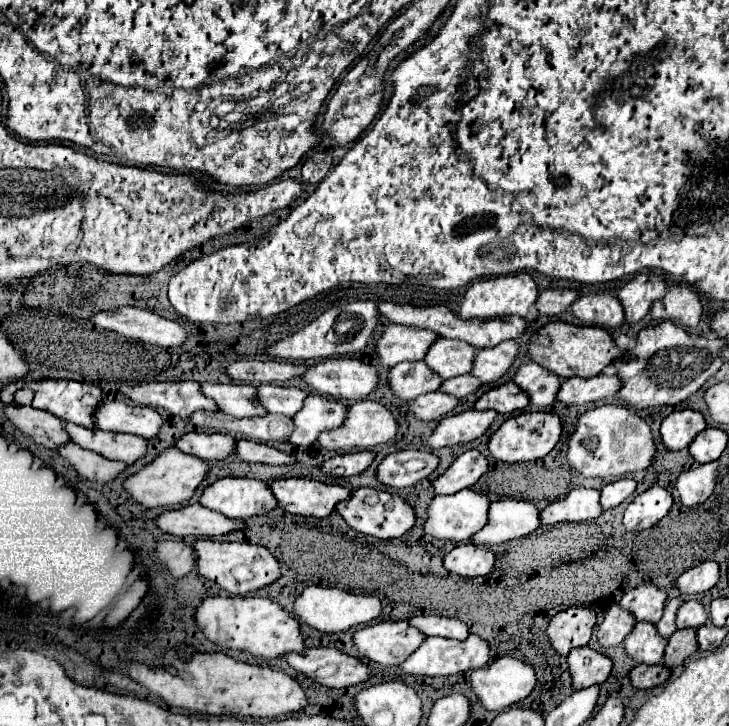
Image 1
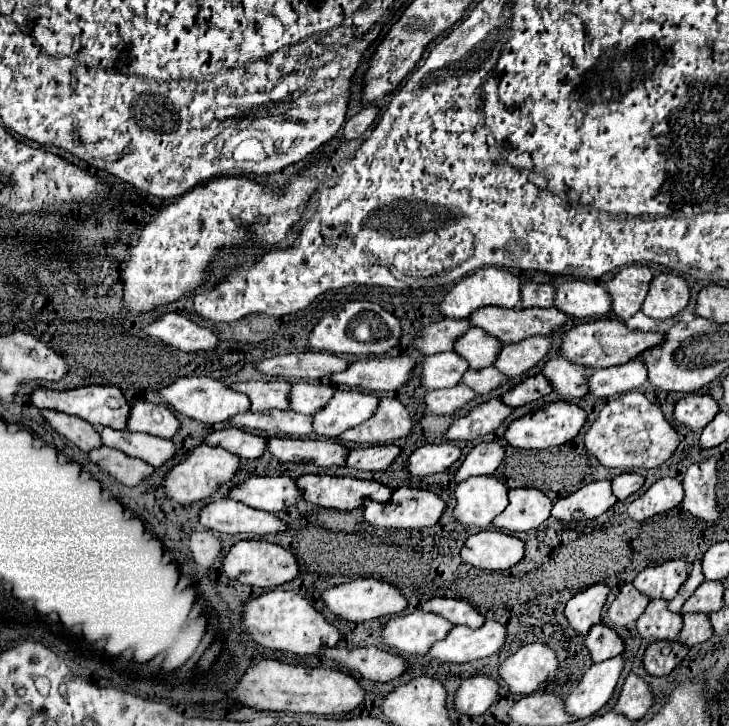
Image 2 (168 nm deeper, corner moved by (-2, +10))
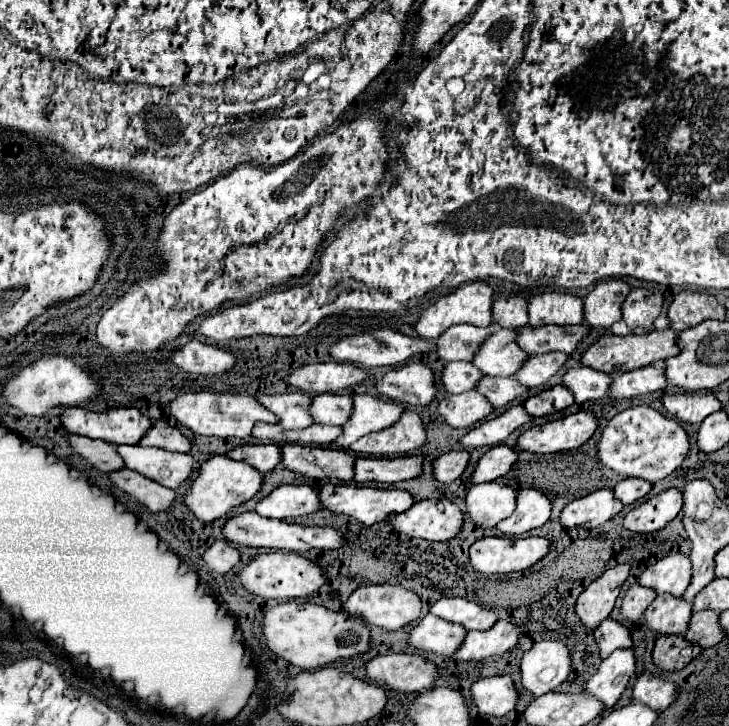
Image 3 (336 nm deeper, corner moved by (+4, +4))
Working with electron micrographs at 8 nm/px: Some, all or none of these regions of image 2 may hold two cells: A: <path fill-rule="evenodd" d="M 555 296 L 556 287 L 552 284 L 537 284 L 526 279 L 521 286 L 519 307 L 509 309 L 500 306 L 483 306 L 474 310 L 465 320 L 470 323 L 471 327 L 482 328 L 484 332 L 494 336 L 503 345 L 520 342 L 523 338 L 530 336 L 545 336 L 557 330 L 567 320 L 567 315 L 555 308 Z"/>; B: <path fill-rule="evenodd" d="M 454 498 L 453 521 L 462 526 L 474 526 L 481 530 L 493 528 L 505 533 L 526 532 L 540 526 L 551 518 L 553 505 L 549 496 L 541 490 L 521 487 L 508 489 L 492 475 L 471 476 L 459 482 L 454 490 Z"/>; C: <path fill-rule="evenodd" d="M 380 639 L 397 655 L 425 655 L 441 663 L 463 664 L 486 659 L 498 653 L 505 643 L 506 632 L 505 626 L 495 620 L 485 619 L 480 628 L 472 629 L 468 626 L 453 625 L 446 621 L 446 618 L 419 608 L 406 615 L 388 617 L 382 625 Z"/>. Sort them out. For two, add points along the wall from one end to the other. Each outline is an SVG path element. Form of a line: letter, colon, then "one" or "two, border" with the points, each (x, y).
A: two, border (520, 306), (537, 306), (554, 307)
B: two, border (509, 489), (506, 494), (506, 505), (492, 520), (490, 525), (492, 527)
C: two, border (453, 625), (439, 639), (426, 654)

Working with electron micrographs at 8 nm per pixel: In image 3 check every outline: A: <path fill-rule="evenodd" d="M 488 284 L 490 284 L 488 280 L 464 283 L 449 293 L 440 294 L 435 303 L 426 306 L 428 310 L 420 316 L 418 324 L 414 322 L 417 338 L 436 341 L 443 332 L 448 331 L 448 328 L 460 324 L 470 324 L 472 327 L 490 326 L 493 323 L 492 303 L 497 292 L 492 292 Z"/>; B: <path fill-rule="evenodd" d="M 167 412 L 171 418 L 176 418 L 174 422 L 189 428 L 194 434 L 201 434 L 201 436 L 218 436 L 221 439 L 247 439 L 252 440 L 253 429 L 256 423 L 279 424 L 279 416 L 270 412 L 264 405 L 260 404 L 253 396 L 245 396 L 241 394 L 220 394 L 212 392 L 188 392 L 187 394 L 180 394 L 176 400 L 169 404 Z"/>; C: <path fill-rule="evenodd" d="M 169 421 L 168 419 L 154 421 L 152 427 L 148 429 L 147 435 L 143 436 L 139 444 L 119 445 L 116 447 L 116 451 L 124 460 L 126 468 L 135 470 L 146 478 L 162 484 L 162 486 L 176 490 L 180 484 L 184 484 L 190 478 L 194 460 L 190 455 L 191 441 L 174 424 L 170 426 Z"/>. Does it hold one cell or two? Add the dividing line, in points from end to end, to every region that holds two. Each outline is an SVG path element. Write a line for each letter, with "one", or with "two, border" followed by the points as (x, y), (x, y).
A: one
B: one
C: two, border (138, 445), (164, 449), (189, 453)

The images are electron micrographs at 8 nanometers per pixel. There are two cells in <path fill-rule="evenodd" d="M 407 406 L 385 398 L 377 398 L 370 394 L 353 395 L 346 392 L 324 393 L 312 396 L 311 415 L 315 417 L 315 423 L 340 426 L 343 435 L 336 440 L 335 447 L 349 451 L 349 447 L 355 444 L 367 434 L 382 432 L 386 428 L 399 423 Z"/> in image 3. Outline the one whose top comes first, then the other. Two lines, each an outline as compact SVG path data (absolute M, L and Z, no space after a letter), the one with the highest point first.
M347 391L313 395L311 415L317 424L342 427L351 420L353 406L354 395Z
M358 394L354 395L354 406L353 414L351 420L348 420L347 424L344 424L341 428L343 429L343 435L339 436L336 440L335 447L337 449L344 449L349 451L349 447L355 444L363 436L367 434L382 432L386 428L395 426L399 423L403 412L405 412L407 406L399 403L394 403L394 401L389 401L385 398L377 398L376 396L371 396L370 394Z

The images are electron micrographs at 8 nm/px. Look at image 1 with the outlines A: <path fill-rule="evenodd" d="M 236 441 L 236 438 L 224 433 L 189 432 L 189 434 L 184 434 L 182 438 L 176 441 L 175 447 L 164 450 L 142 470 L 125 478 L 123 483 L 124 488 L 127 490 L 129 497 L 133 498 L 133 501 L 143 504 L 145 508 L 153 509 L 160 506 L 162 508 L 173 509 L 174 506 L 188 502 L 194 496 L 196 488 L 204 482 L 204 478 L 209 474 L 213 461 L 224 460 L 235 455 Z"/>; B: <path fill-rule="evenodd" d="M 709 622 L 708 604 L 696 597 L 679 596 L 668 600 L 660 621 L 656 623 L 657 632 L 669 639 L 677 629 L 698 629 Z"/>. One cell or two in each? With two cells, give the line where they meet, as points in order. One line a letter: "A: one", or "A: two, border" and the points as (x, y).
A: two, border (175, 447), (193, 455), (210, 463)
B: two, border (685, 598), (676, 610), (674, 623), (677, 628)

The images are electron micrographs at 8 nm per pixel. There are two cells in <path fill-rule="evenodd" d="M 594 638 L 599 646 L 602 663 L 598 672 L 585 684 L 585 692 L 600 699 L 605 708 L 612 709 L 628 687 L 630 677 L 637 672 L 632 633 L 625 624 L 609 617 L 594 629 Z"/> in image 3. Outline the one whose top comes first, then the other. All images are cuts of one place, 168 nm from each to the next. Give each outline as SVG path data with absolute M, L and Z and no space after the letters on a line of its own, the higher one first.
M606 618L594 629L594 638L599 646L601 658L604 659L619 648L633 647L631 630L625 624L612 618Z
M633 647L614 650L602 659L598 672L585 684L585 692L600 699L605 708L612 709L628 687L630 677L637 672L636 662Z

